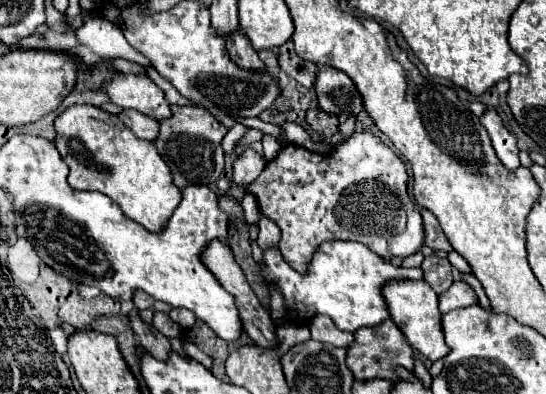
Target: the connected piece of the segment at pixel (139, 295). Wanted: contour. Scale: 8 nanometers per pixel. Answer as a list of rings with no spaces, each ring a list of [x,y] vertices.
[[[134,292],[134,306],[138,308],[138,310],[144,310],[144,308],[150,308],[150,310],[162,310],[162,312],[170,312],[170,306],[168,304],[162,304],[162,302],[158,302],[158,300],[154,300],[150,294],[146,294],[146,292]]]

